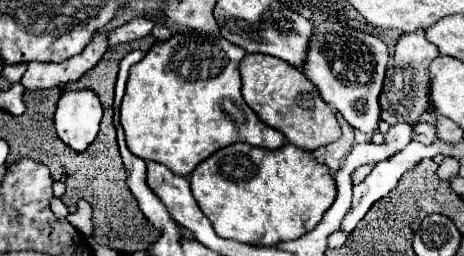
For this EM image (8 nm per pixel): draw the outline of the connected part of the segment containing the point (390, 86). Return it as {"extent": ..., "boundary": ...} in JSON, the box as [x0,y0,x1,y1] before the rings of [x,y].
{"extent":[380,28,440,126],"boundary":[[[418,28],[416,32],[410,32],[410,34],[402,34],[398,38],[396,50],[394,50],[394,64],[386,72],[384,88],[380,92],[382,120],[386,120],[390,126],[394,126],[398,122],[416,124],[420,120],[420,116],[424,112],[428,112],[428,106],[430,106],[430,102],[428,102],[428,92],[430,92],[428,66],[438,56],[440,56],[438,48],[434,48],[434,44],[430,44],[430,40],[426,40],[426,34],[422,28]]]}

